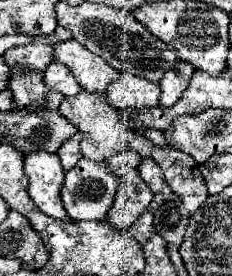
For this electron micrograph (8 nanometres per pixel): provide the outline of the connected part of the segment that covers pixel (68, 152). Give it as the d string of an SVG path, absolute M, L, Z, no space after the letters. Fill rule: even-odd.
M80 133L72 135L72 139L64 141L64 145L60 147L60 151L56 153L56 155L60 157L60 163L62 163L64 171L72 169L72 167L78 163L78 159L82 157L82 155L80 155L80 139L82 139Z

